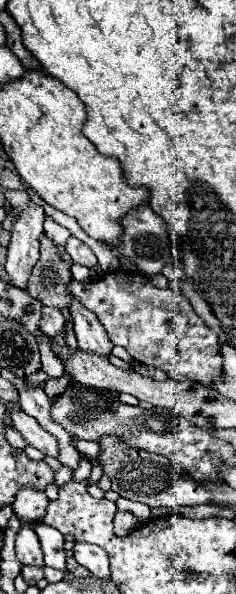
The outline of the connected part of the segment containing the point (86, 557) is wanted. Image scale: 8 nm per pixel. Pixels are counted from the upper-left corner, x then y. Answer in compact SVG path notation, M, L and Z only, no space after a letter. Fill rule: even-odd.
M76 543L74 545L74 559L84 565L94 577L108 577L108 553L104 549L90 545L90 543Z

